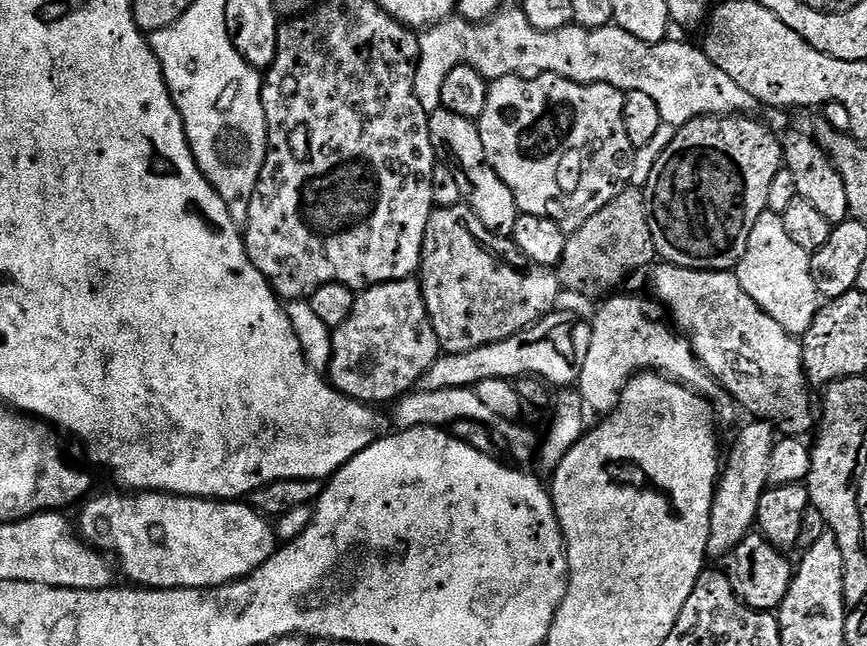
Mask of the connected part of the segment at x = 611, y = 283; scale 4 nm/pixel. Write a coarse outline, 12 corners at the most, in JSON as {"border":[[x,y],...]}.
{"border":[[643,191],[568,236],[565,293],[607,297],[657,259]]}

